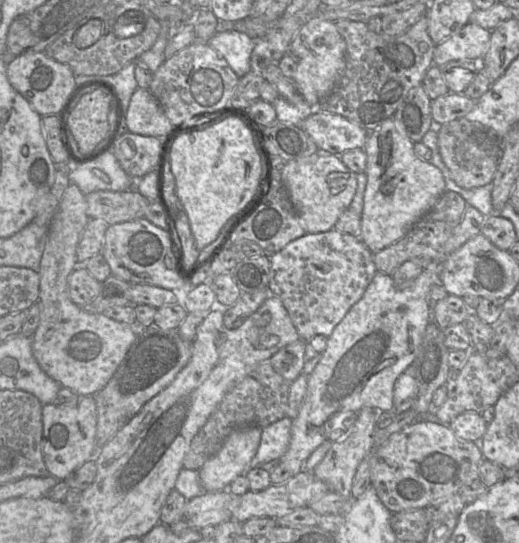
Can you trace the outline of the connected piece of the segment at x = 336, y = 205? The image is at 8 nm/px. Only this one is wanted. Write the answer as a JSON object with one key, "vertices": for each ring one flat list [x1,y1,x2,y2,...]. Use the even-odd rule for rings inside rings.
{"vertices":[[319,151,309,157,286,162,281,179,306,233,333,229,338,218,349,208,357,189,357,174,343,164,340,156]]}

